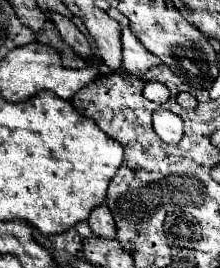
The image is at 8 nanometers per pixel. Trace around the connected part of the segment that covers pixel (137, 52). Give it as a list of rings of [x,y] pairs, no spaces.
[[[122,27],[122,51],[124,51],[124,69],[136,77],[142,77],[150,67],[158,65],[160,59],[154,57],[146,47],[134,37],[134,33],[128,27]]]

